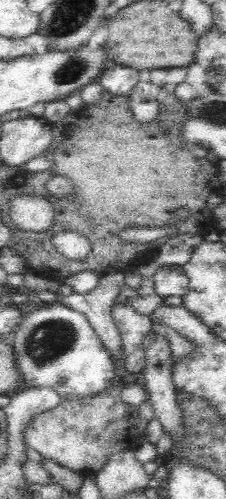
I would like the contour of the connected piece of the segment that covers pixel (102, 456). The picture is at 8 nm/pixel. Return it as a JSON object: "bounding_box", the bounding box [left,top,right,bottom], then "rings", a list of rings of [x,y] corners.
{"bounding_box":[25,381,145,477],"rings":[[[118,381],[95,398],[63,401],[52,411],[33,419],[25,431],[28,448],[39,452],[45,460],[67,467],[84,477],[97,473],[113,453],[123,449],[133,450],[141,440],[145,440],[145,433],[137,428],[138,409],[125,405],[121,399],[123,386]]]}

